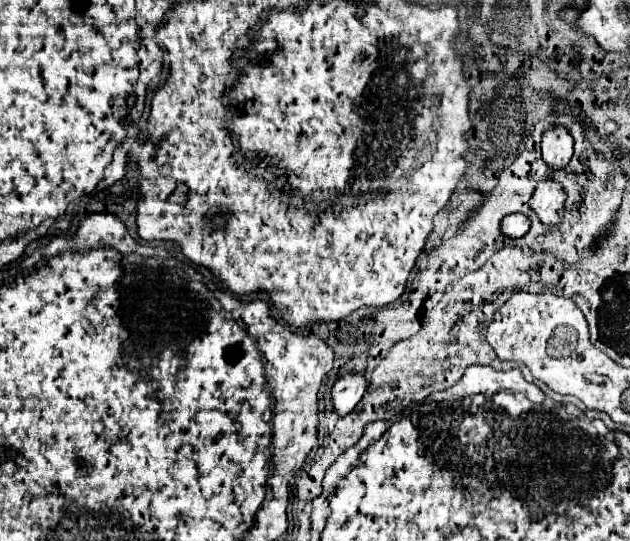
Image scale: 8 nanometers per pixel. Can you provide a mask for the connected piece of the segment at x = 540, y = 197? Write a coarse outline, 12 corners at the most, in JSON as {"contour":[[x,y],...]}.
{"contour":[[541,181],[529,201],[547,227],[563,223],[565,193]]}

